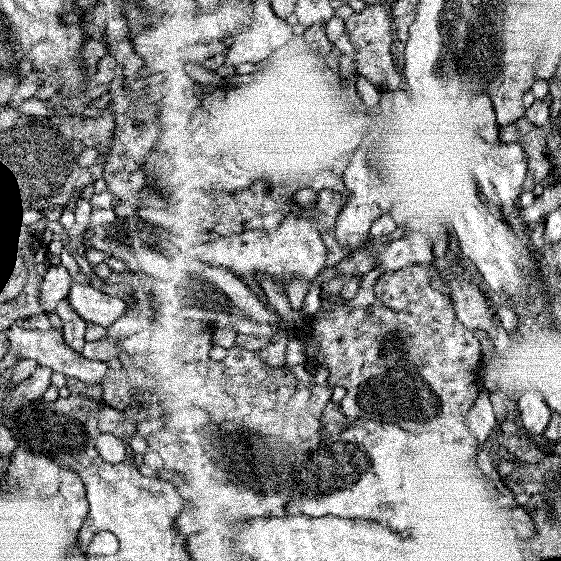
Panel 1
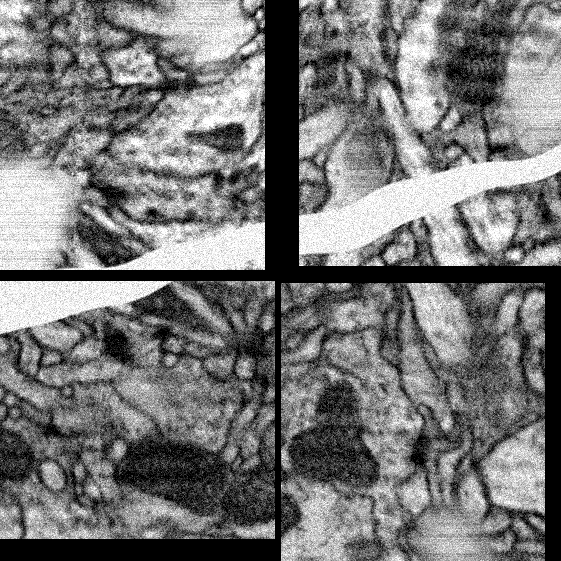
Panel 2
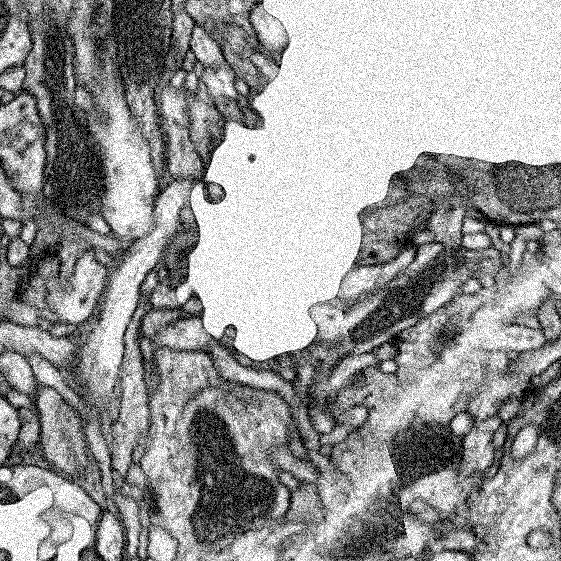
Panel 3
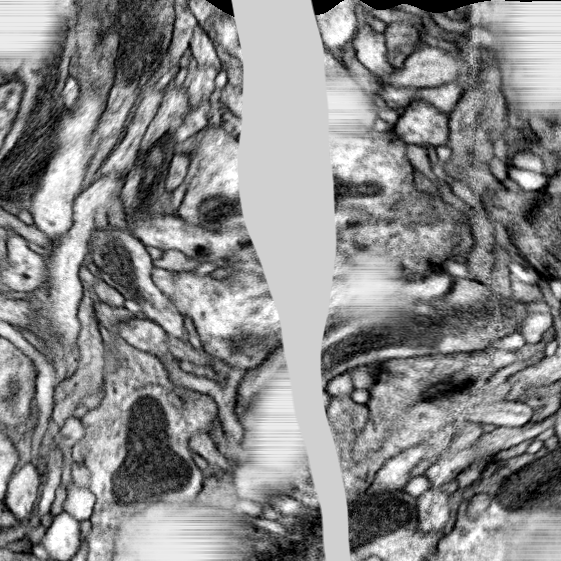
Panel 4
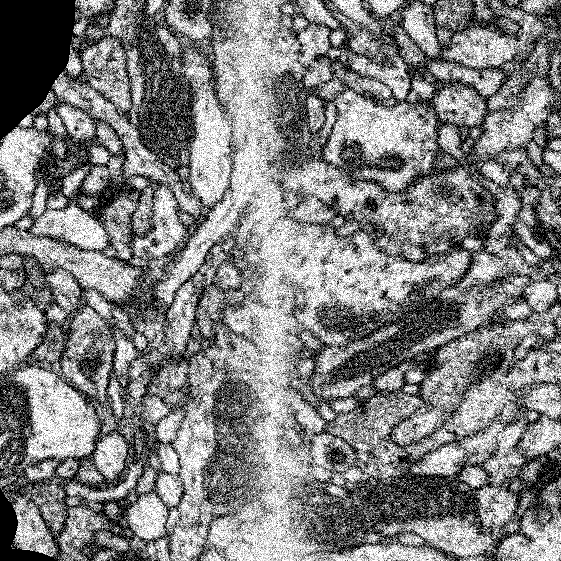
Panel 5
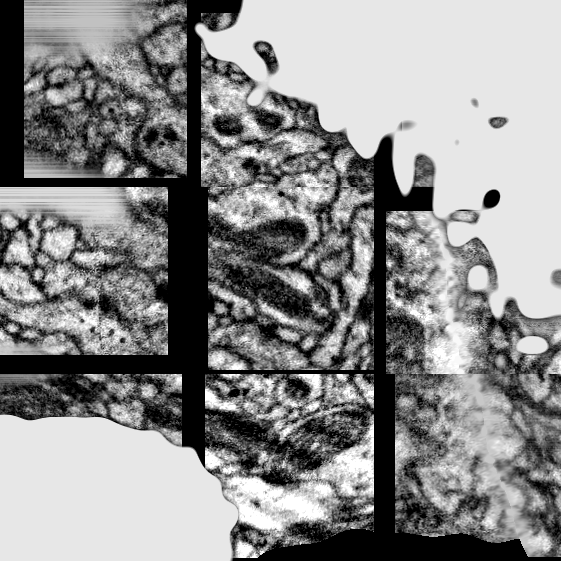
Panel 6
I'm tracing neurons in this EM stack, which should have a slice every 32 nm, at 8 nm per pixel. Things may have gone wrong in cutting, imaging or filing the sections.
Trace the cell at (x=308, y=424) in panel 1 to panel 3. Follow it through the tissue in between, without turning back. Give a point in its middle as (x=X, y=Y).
(x=337, y=492)

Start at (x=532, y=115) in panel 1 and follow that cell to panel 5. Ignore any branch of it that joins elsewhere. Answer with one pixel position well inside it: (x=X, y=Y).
(x=96, y=183)

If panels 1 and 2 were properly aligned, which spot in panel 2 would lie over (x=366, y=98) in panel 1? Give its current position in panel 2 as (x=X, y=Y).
(x=352, y=82)

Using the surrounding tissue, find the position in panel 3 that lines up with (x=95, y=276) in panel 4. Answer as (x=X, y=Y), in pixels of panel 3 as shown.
(x=161, y=281)

